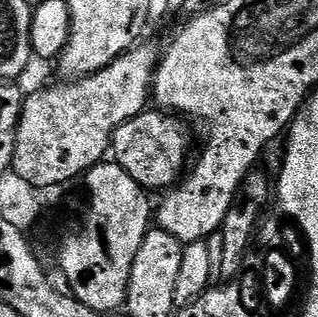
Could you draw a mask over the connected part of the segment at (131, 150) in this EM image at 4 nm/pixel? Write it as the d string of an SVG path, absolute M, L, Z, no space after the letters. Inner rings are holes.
M147 109L132 120L120 124L120 128L116 128L112 158L122 165L124 172L128 172L132 180L139 182L148 192L155 192L154 190L165 192L183 177L187 169L188 159L191 157L190 130L181 117L153 109Z

